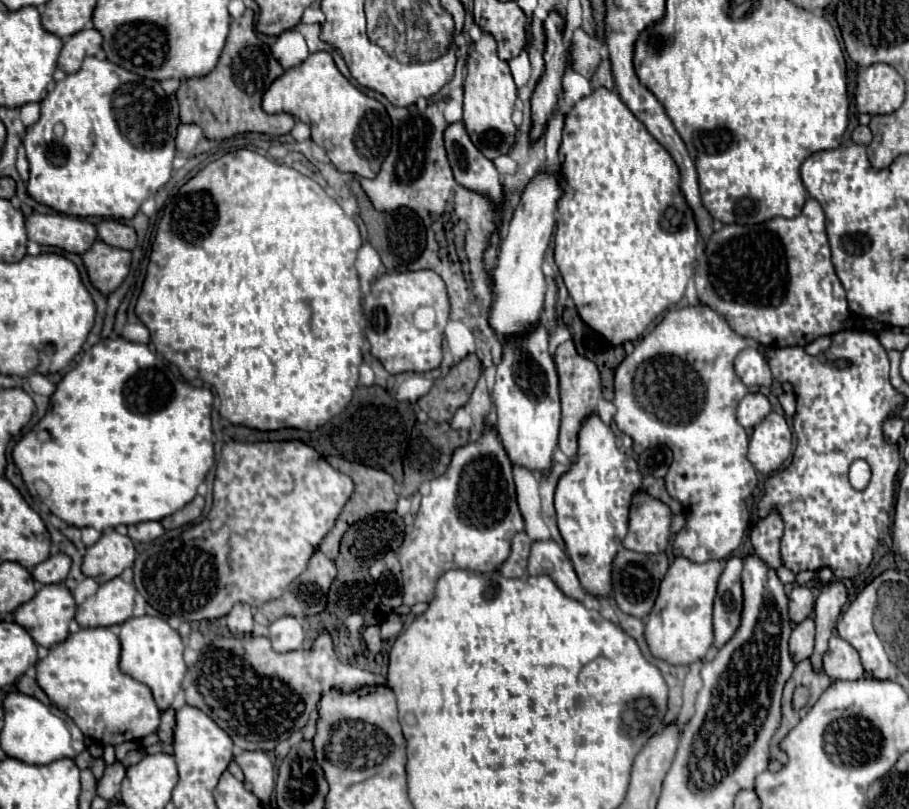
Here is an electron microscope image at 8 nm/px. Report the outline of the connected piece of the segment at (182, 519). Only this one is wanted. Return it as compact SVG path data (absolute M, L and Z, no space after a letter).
M196 495L196 497L186 505L186 507L182 507L180 511L176 511L176 513L172 515L174 525L176 525L176 527L180 527L180 525L186 525L186 523L192 523L194 519L198 519L198 517L200 517L202 507L204 507L204 497Z

